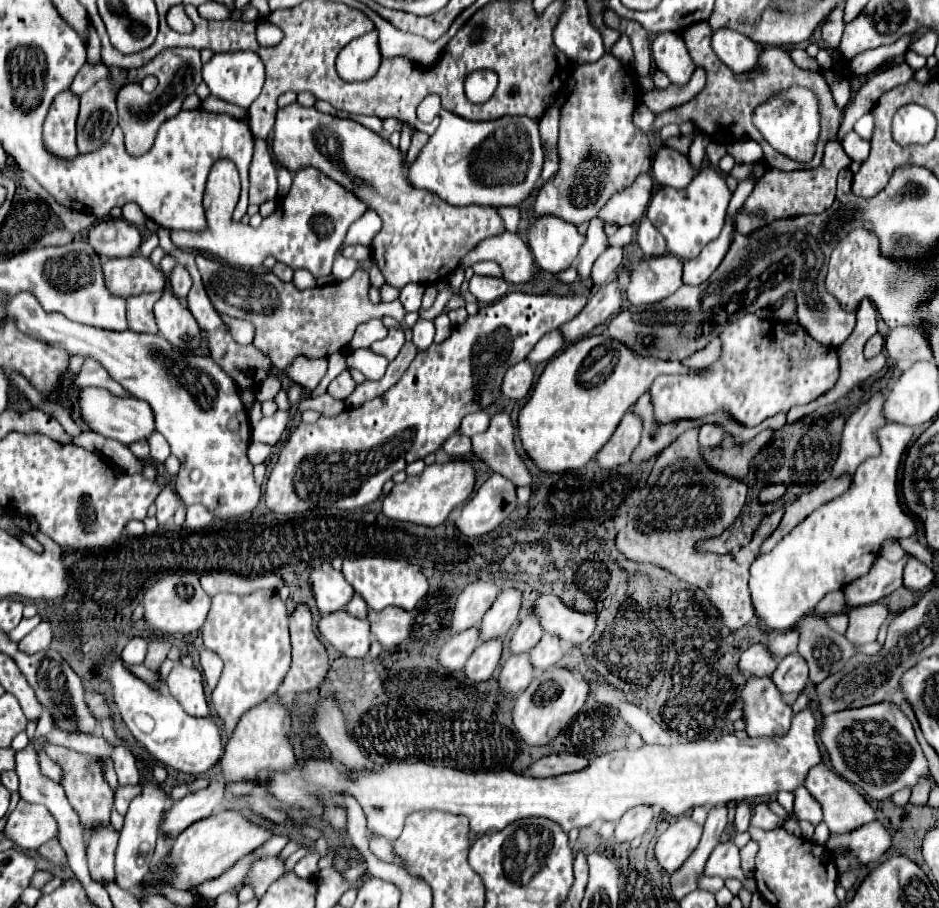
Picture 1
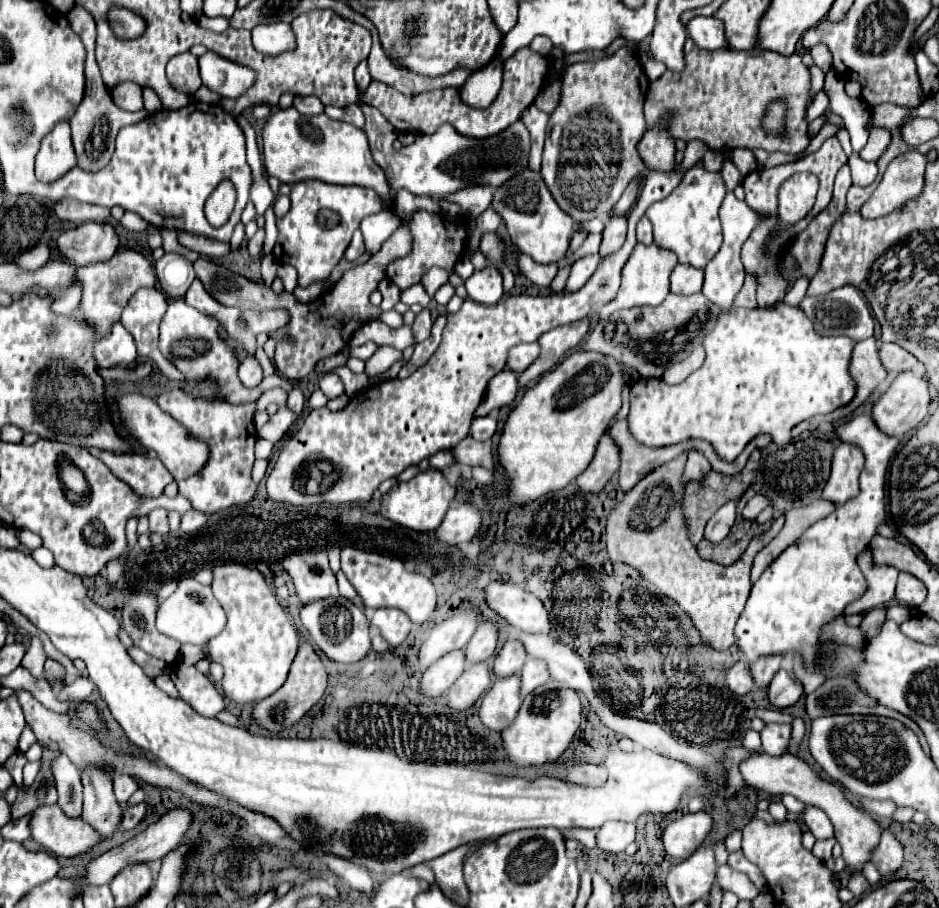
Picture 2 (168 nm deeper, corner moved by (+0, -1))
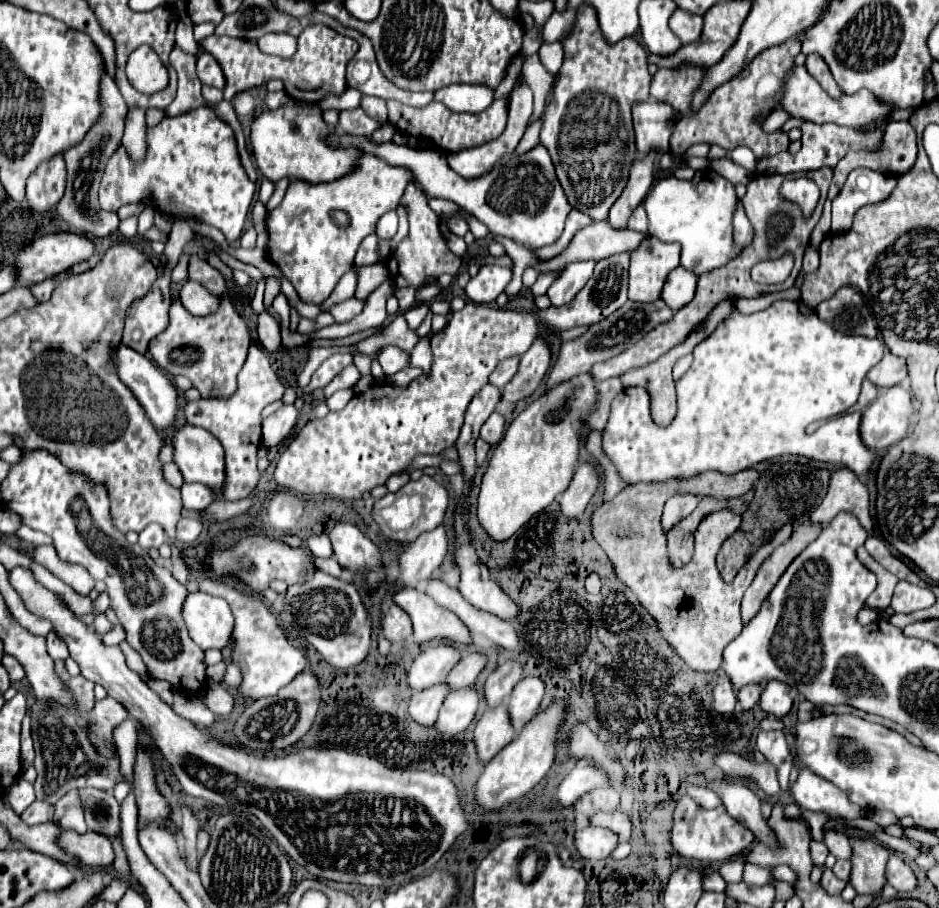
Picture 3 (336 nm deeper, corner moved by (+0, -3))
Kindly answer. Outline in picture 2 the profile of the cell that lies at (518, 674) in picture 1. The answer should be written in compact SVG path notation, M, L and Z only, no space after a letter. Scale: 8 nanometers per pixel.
M509 676L509 680L497 680L489 688L479 708L479 716L485 728L503 732L515 720L521 708L519 686L521 686L519 676Z

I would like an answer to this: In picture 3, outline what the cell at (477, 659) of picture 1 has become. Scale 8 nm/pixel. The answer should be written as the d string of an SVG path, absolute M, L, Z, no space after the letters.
M471 686L469 690L451 690L435 722L439 738L451 740L455 734L467 730L467 726L473 722L477 714L477 706L479 706L479 694L475 686Z

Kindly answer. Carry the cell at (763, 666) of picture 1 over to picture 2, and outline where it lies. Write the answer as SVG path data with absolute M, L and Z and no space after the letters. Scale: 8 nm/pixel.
M737 662L729 672L727 672L727 686L733 694L743 696L753 688L753 680L749 676L749 668L745 668L745 664Z

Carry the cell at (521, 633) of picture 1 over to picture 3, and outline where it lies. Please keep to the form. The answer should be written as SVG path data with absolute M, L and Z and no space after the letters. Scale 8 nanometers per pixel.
M507 660L499 664L485 682L485 700L489 708L499 706L513 690L513 686L521 680L523 666L515 660Z

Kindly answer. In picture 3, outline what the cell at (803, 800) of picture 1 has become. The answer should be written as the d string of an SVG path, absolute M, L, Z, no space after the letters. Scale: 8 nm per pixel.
M831 828L831 830L825 832L823 842L825 842L825 846L829 848L829 852L833 856L845 858L845 860L851 856L851 846L849 846L849 840L847 840L847 836L843 832L837 832L837 830Z

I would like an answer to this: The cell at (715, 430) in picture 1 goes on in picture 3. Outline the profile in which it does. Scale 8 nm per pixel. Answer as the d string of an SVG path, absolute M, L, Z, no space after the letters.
M675 494L673 498L669 498L665 504L665 510L663 510L663 520L661 520L663 530L667 532L679 520L689 516L697 508L699 500L701 500L701 496L695 496L695 494Z

